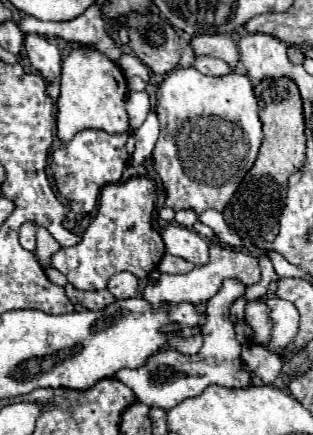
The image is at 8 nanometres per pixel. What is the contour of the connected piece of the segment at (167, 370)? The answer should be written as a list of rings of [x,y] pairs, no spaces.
[[[224,279],[222,289],[208,301],[208,319],[204,323],[204,345],[196,355],[182,355],[172,349],[154,353],[142,367],[120,369],[114,377],[130,387],[138,401],[146,405],[158,405],[172,409],[188,397],[198,397],[206,387],[218,385],[226,389],[248,389],[254,385],[254,375],[246,363],[242,363],[242,343],[236,339],[234,323],[230,321],[232,303],[242,297],[246,287],[238,279]]]

